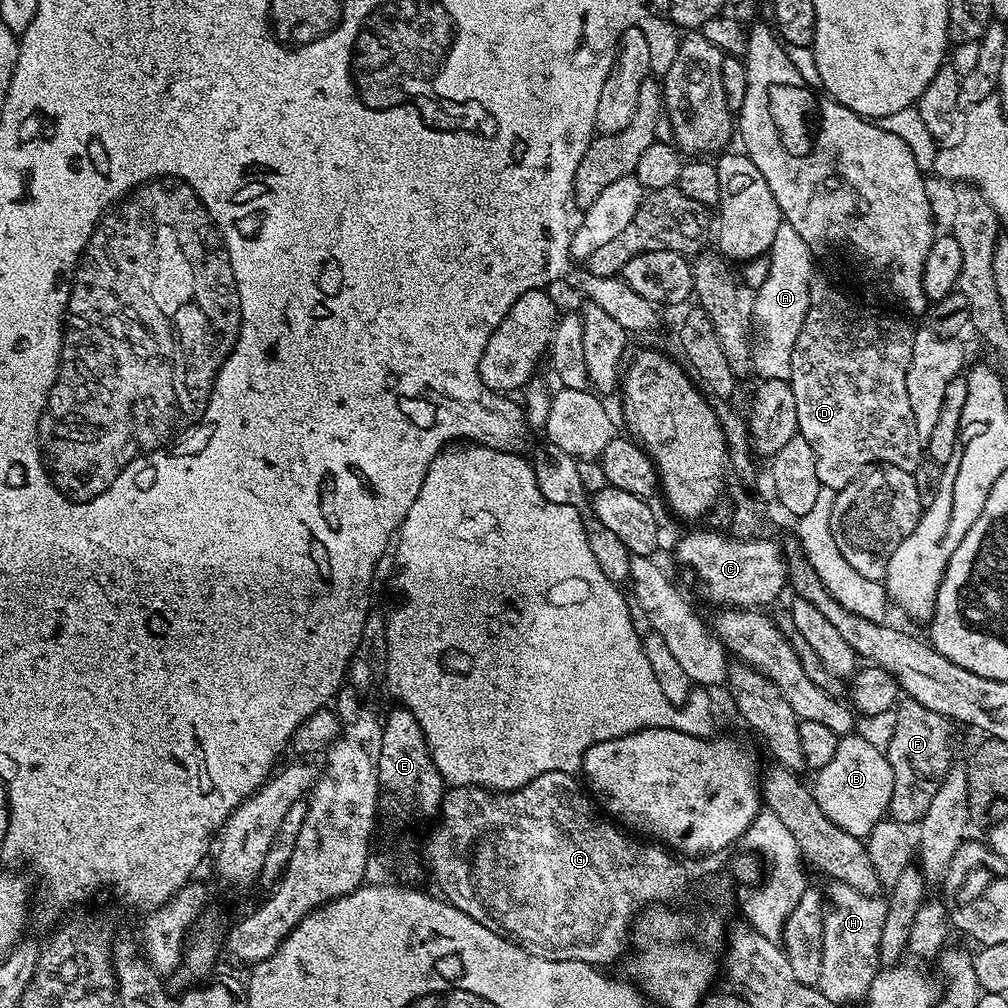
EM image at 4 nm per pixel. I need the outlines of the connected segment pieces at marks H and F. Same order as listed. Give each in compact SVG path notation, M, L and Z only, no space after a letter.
M839 882L828 884L827 908L823 914L822 974L820 993L840 1006L847 1000L863 1001L874 982L880 964L879 942L886 922L887 903L880 896L867 896L854 886Z
M907 698L899 701L895 712L896 721L892 732L887 733L886 743L886 755L894 774L894 794L890 794L888 816L902 825L916 826L926 810L930 810L930 802L934 802L934 794L938 794L944 775L953 767L953 725L948 717L926 710L926 706Z

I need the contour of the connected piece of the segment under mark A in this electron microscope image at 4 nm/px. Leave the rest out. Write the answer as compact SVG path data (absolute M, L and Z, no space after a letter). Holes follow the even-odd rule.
M782 220L769 248L770 270L766 282L755 293L756 302L752 309L762 330L762 344L753 355L753 369L765 380L787 380L792 377L793 348L798 331L805 321L809 309L809 294L814 279L814 259L812 248L799 237L794 226ZM756 314L756 316L755 316Z

